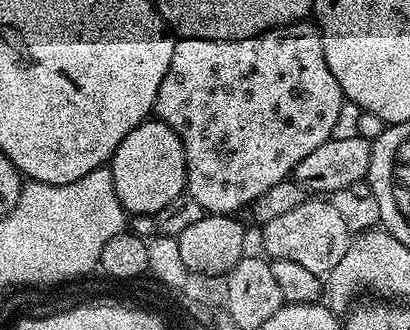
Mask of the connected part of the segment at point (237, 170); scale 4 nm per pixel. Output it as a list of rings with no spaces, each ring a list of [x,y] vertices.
[[[300,22],[285,24],[282,28],[272,28],[269,32],[262,32],[260,36],[250,36],[240,40],[176,39],[173,62],[169,62],[169,70],[161,82],[161,90],[157,90],[154,115],[161,122],[168,124],[181,138],[181,146],[185,146],[186,195],[197,198],[197,202],[201,202],[204,213],[235,214],[238,213],[238,208],[246,209],[254,200],[261,198],[261,194],[265,194],[269,186],[277,186],[277,182],[288,179],[301,162],[301,158],[306,158],[312,150],[317,150],[321,142],[332,139],[337,114],[340,113],[344,101],[341,86],[337,86],[337,78],[333,78],[333,70],[329,70],[329,62],[325,62],[325,50],[318,27],[311,22]]]

